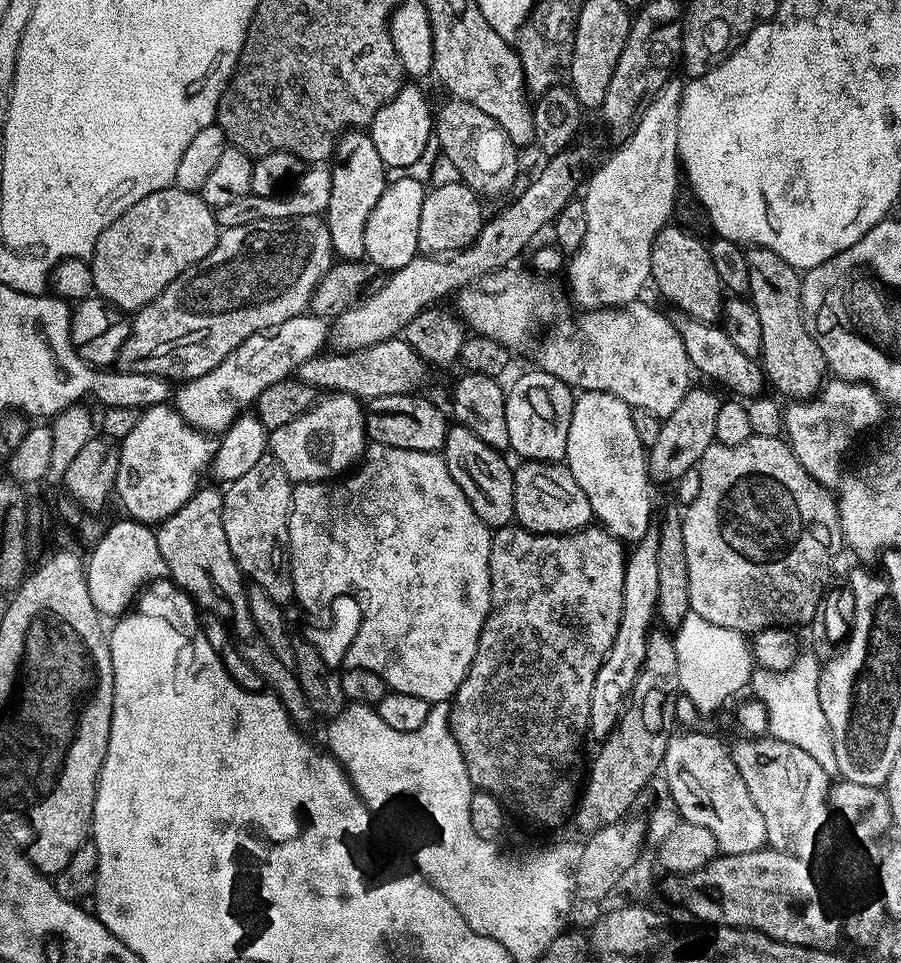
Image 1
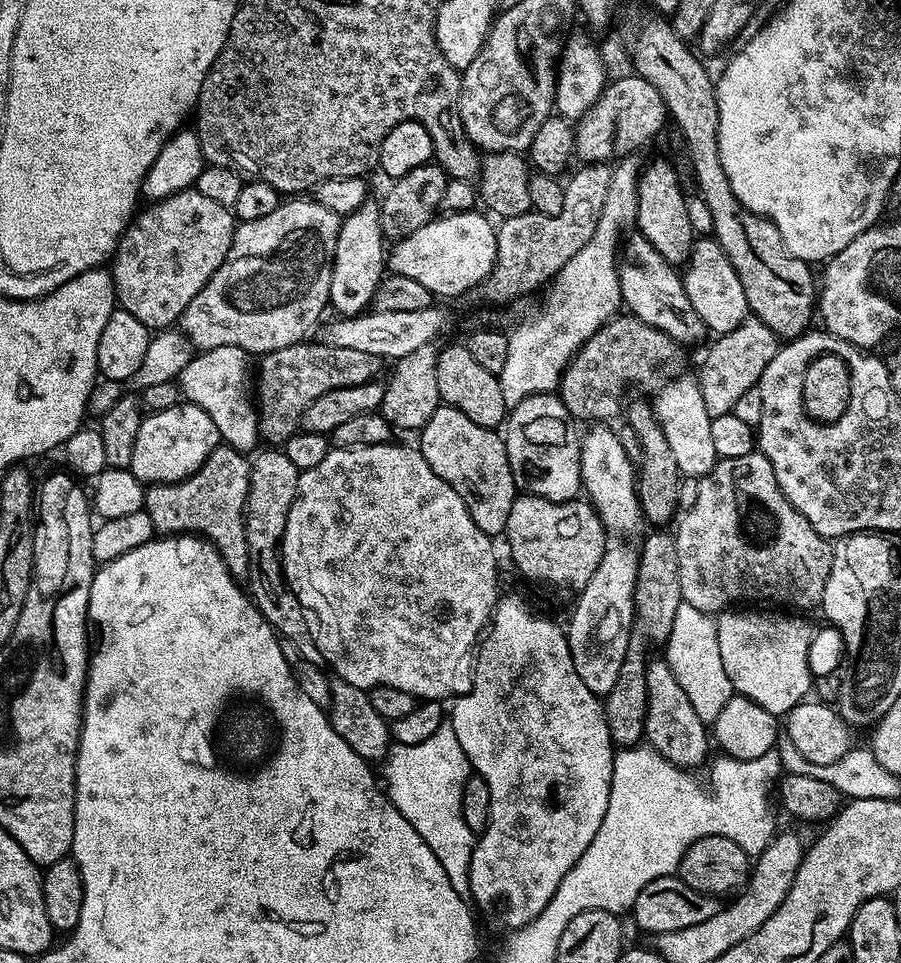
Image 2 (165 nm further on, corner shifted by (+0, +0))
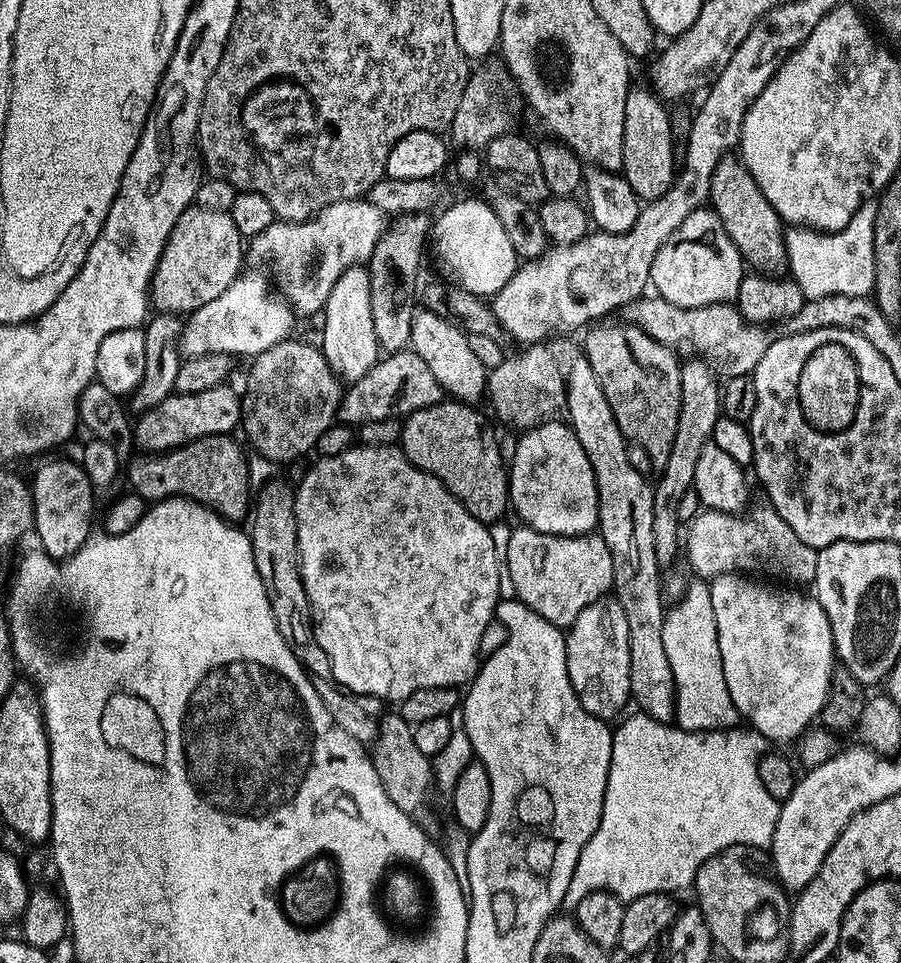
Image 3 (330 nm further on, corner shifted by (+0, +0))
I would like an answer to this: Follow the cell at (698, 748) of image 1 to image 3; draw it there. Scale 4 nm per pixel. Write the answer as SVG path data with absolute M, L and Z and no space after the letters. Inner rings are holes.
M556 338L551 341L552 351L564 374L564 387L568 390L567 423L572 433L578 438L590 466L594 470L594 482L598 486L598 534L610 549L610 558L614 562L612 592L614 598L626 610L626 627L630 630L630 686L631 699L637 704L643 715L654 718L663 724L669 723L676 715L676 687L674 670L670 670L670 658L666 658L666 645L662 642L662 626L666 615L666 597L662 587L662 566L654 554L654 491L653 485L639 472L639 467L627 458L629 441L625 440L606 394L602 394L602 385L590 366L583 347L572 338Z

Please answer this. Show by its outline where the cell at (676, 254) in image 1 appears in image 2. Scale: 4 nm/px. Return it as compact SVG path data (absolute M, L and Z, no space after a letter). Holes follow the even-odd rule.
M656 160L641 171L635 227L666 262L680 266L692 255L694 235L692 220L688 217L688 200L676 185L675 170L664 160Z

